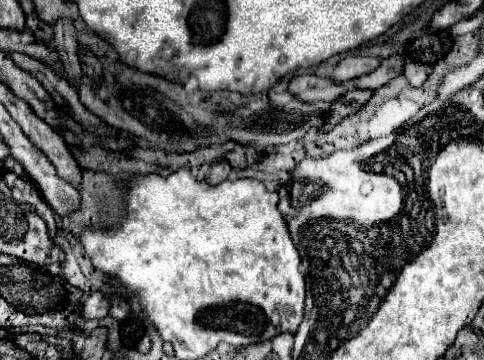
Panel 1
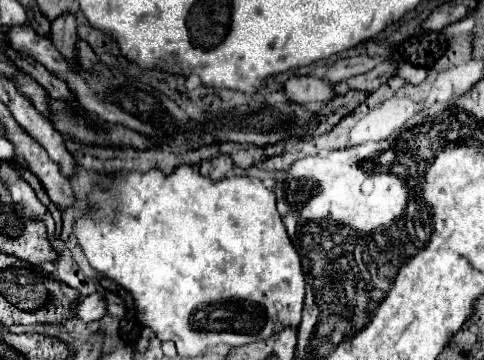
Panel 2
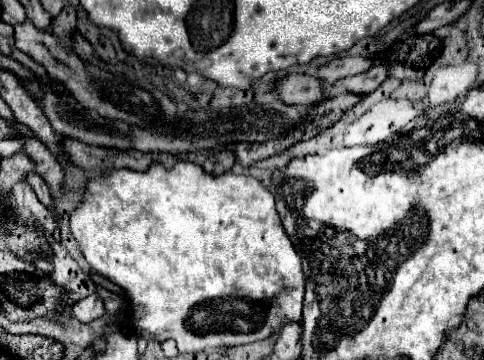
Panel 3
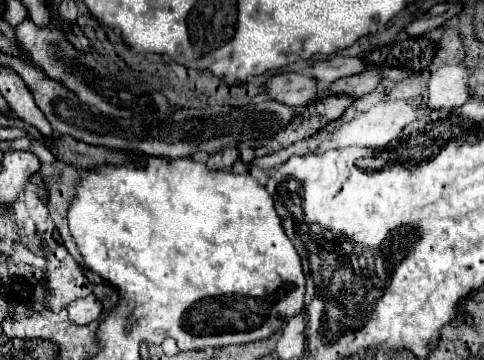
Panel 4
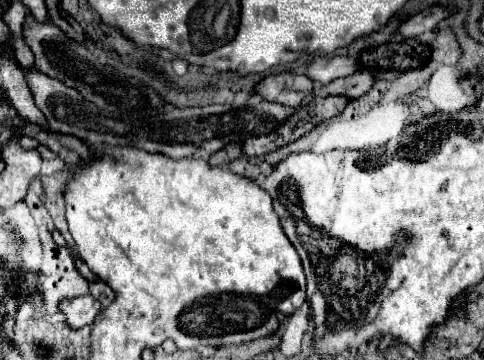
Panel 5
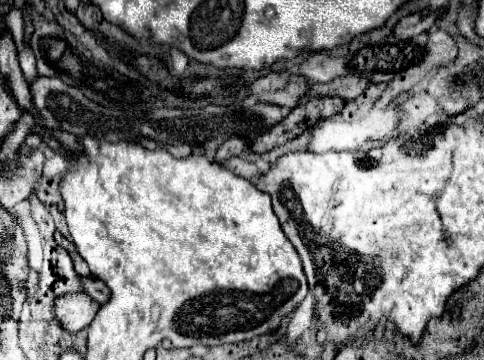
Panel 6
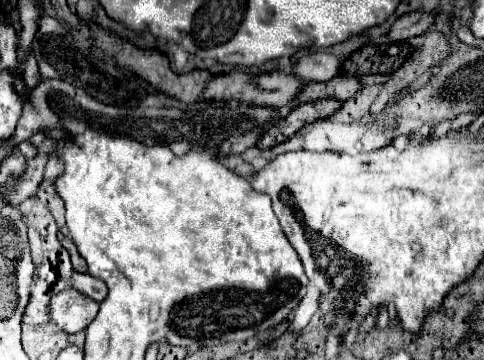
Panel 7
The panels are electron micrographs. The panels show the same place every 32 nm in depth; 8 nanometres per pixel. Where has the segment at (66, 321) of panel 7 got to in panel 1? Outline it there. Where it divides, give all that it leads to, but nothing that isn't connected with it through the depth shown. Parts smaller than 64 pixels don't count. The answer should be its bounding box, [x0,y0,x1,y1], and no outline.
[80,292,110,320]

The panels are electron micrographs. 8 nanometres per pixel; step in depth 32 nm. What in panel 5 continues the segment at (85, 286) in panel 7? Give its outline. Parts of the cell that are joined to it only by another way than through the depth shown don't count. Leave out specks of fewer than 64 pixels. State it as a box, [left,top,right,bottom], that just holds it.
[88,282,112,306]

